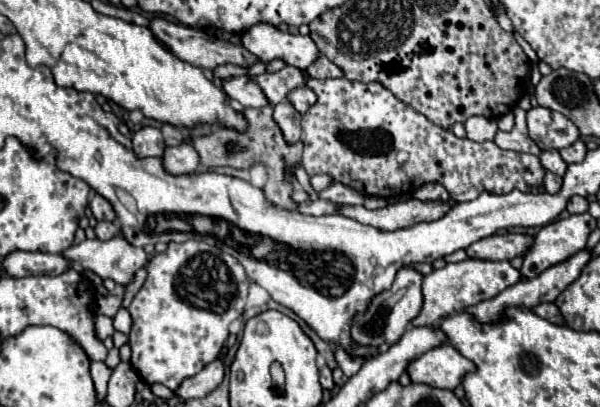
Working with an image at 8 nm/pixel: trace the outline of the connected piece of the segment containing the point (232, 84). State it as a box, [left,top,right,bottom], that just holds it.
[221,76,271,108]

